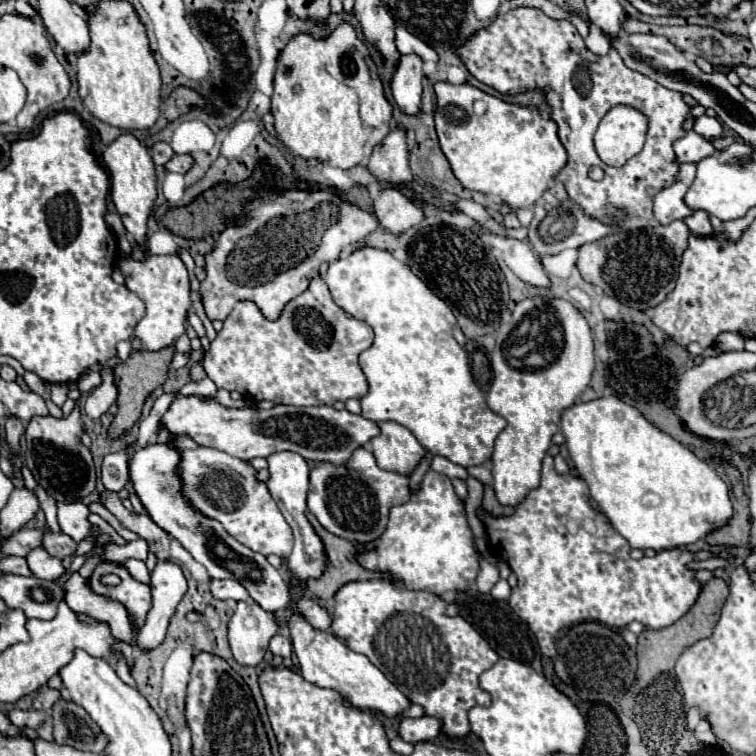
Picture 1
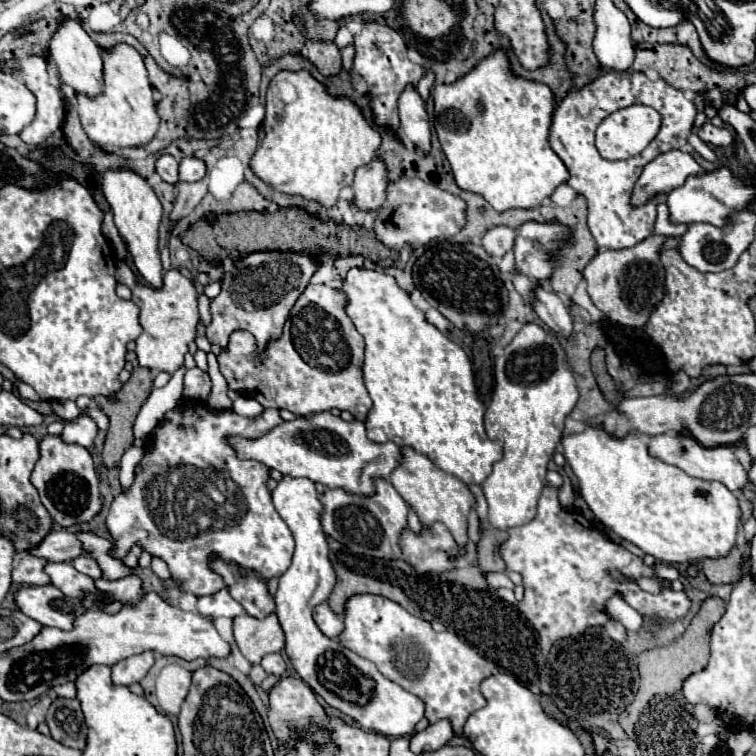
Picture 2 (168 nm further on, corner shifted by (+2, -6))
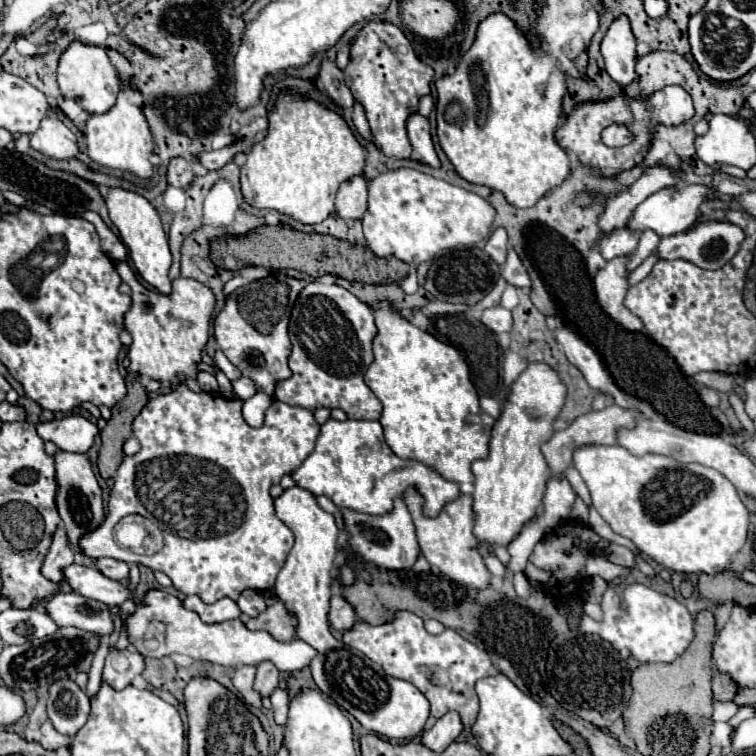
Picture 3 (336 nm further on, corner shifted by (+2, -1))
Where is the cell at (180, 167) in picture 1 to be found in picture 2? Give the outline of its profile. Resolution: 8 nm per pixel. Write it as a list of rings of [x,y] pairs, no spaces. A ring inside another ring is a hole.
[[[182,158],[180,160],[180,168],[178,168],[178,176],[182,182],[198,182],[202,180],[206,174],[206,166],[202,160],[198,158]]]

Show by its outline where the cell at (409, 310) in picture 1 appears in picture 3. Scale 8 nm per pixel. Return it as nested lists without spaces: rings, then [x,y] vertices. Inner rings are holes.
[[[388,301],[374,307],[378,335],[374,339],[374,363],[364,375],[366,385],[382,401],[380,425],[384,427],[384,439],[388,447],[400,459],[420,461],[432,467],[446,481],[472,483],[472,461],[488,457],[488,443],[494,427],[494,419],[480,409],[478,393],[470,381],[470,371],[460,351],[448,343],[434,339],[430,333],[420,331],[408,323]]]

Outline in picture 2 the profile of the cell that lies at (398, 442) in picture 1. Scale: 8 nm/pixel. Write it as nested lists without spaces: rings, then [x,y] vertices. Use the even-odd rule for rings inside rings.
[[[402,446],[402,464],[398,464],[398,468],[394,468],[394,472],[388,476],[388,482],[398,490],[398,494],[406,500],[406,504],[410,504],[418,512],[420,522],[424,526],[430,526],[434,522],[442,522],[448,526],[448,530],[452,532],[452,536],[456,538],[456,542],[460,546],[458,558],[462,558],[464,556],[462,546],[468,540],[468,534],[466,534],[468,520],[466,518],[468,518],[470,506],[474,506],[474,496],[468,490],[468,486],[464,482],[460,482],[458,478],[454,478],[452,474],[436,468],[426,456],[422,456],[414,448],[406,448],[406,446]]]

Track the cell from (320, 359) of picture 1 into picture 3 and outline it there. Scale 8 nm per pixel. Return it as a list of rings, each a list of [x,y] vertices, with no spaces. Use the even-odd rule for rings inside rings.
[[[320,281],[308,283],[300,291],[290,315],[292,377],[276,385],[276,399],[310,411],[320,407],[342,409],[348,419],[380,419],[382,403],[364,383],[364,373],[374,361],[372,341],[376,333],[374,311],[350,291]]]

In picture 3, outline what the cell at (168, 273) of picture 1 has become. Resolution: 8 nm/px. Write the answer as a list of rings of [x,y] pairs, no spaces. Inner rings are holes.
[[[120,263],[116,269],[122,281],[132,287],[132,305],[124,315],[124,327],[132,335],[132,345],[128,351],[130,371],[148,375],[150,379],[172,387],[184,383],[186,379],[196,379],[200,373],[196,365],[202,361],[202,351],[208,343],[210,317],[216,307],[212,289],[196,279],[180,277],[172,281],[172,295],[156,295],[158,299],[152,299],[150,291],[138,283],[128,263]]]

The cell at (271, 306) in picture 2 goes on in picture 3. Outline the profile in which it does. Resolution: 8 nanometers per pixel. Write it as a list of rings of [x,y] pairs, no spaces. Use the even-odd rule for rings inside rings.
[[[272,273],[268,279],[230,293],[226,307],[214,319],[214,337],[224,355],[240,369],[244,377],[254,381],[256,391],[270,397],[274,395],[276,383],[292,375],[288,369],[288,355],[292,351],[288,339],[288,319],[300,291],[302,285],[298,279],[292,279],[286,273]]]

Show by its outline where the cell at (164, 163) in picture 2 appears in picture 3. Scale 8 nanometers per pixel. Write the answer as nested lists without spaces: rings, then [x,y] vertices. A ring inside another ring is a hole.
[[[172,159],[170,165],[168,165],[166,177],[168,177],[168,183],[172,187],[186,189],[186,187],[190,187],[190,183],[194,179],[194,171],[192,171],[192,165],[186,159]]]

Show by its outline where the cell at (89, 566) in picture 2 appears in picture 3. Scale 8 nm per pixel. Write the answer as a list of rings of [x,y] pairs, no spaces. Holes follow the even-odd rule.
[[[96,559],[96,569],[114,581],[126,579],[128,571],[130,571],[124,561],[116,561],[116,559]]]

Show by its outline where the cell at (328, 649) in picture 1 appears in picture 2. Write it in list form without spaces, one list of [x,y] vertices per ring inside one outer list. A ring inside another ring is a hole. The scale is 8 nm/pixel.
[[[284,474],[272,492],[272,502],[280,518],[288,524],[296,542],[292,564],[280,576],[280,584],[274,596],[278,606],[276,614],[286,636],[284,652],[288,654],[294,670],[332,708],[356,720],[364,730],[374,730],[392,738],[414,734],[416,722],[424,716],[422,700],[392,680],[384,678],[370,660],[360,658],[348,648],[342,650],[342,644],[326,638],[312,620],[312,608],[326,602],[336,584],[336,574],[328,558],[326,536],[320,526],[322,504],[318,500],[314,482]]]

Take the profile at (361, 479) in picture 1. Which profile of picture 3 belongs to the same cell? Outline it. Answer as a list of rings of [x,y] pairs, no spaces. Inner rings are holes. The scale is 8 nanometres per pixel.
[[[396,499],[394,509],[386,515],[380,515],[380,517],[354,513],[350,509],[342,509],[342,515],[346,521],[346,529],[350,533],[350,545],[366,561],[376,563],[378,567],[382,567],[386,571],[408,571],[408,569],[412,569],[412,565],[416,563],[416,559],[420,555],[420,547],[416,541],[412,517],[410,517],[408,507],[402,499]]]

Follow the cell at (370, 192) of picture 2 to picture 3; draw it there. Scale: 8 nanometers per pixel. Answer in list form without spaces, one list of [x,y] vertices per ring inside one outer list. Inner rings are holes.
[[[362,175],[348,179],[336,193],[334,215],[340,219],[360,219],[366,211],[368,183]]]

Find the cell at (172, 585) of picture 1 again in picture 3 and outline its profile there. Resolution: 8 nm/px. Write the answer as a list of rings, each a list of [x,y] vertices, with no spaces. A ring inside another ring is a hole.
[[[110,651],[106,657],[106,665],[102,671],[102,683],[108,683],[112,689],[120,691],[132,683],[136,675],[144,671],[144,657],[140,653],[124,651]]]

